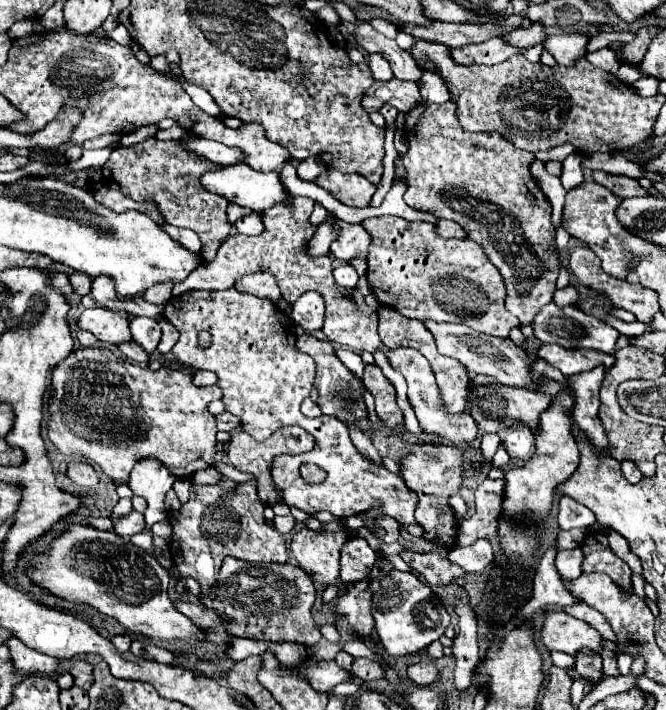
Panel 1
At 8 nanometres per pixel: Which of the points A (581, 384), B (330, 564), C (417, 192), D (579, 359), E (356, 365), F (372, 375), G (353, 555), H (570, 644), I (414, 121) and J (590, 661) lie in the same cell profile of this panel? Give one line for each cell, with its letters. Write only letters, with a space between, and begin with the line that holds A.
A
B
C I
D
E
F
G
H
J

